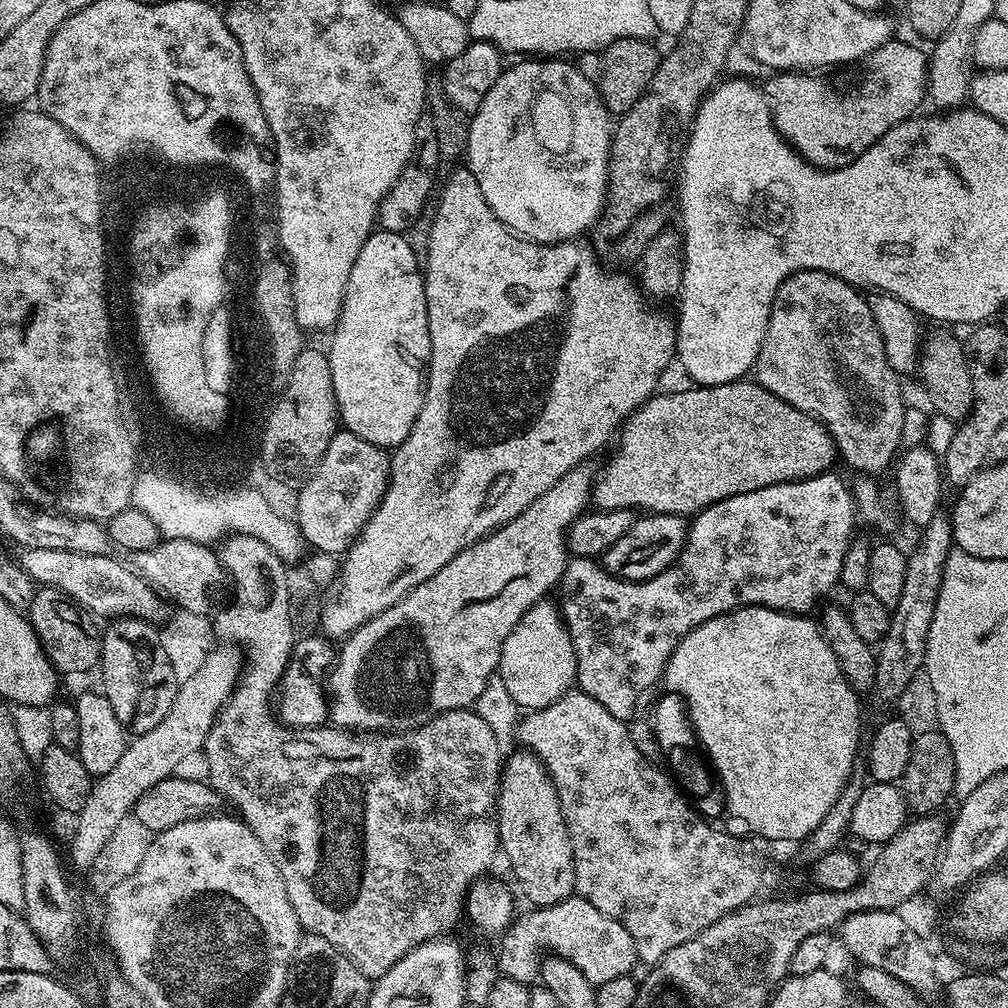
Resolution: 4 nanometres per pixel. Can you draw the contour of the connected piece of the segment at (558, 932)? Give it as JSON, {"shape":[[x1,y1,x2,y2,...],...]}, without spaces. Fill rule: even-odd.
{"shape":[[573,894,557,904,541,907,539,911,528,911,525,916,517,915,499,937,500,949,495,949,494,955,500,976,514,978,514,982,529,986,535,985,546,950,578,966,578,970,582,970,588,981,595,985,631,973,638,959,634,938,626,934,626,926,622,926,622,922,602,914,602,910,589,900]]}

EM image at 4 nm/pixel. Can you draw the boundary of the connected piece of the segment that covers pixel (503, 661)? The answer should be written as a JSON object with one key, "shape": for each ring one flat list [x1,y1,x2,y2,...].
{"shape":[[545,598,530,606,500,647,498,675,520,710,550,706,558,698,568,695,576,684,576,655,572,639,559,607,550,601]]}

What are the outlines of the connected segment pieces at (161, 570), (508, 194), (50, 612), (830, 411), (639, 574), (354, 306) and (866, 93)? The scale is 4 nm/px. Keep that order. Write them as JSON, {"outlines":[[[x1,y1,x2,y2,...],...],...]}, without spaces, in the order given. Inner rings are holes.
{"outlines":[[[181,538,161,539,148,552,131,553,130,564,165,601,173,600,177,604,175,607,185,612,201,611,200,599,203,598,204,591,211,584,218,583,220,576,222,580,219,555,207,544]],[[524,58,521,64,516,64,511,68,511,66,505,67,500,73,498,82,494,82,494,86,486,94,486,98,482,98,482,106,477,112,471,113,470,123,468,125,469,130,469,144,466,153,466,166,474,174,474,178,478,178,478,186,482,186,482,198,486,198,486,206,490,206,490,210,494,210,494,214,500,221,509,228,510,231,516,233,518,236,524,237,526,240,532,240,536,244,561,244,563,240,574,240,583,237,583,232,587,228,595,229,597,227,598,221,600,219,600,214,604,210,604,202,608,198,608,157,612,154,612,134,614,131,614,120,608,111,608,107,604,104,604,99,600,96,600,89,595,83,592,84,575,68,572,64,567,64,567,59,564,58]],[[37,587,34,602,30,602,26,615,40,639,46,658,56,667,57,673,76,676,101,663,102,632,100,628,96,629,97,621,66,594,56,588]],[[807,268,782,282,772,303,764,341,756,359,754,379,770,390,770,394,821,420,832,433,839,459,848,468,860,464,860,472,863,468,880,470,884,460,897,459,906,409,902,380,890,362,886,362,882,334,878,334,867,299,845,280,828,272]],[[654,512,641,515,630,530,604,551,602,563,611,576,619,580,649,580,666,570,678,558,688,537,689,521,683,516]],[[376,230,366,238,362,250,358,250,358,258,354,258,340,317,330,335,332,345,326,348,326,355,334,378,339,423,374,446,395,450,408,437,422,410,426,365,432,354,422,264,416,260,403,234]],[[893,38,869,53,864,85,857,92,843,96,835,92,816,74,784,70,763,85,772,111,772,124,793,150,815,168,841,168,858,158,882,134,909,119,920,103,925,103,928,90,928,56,920,48]]]}

